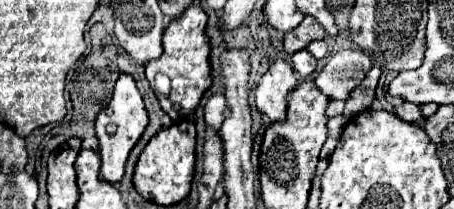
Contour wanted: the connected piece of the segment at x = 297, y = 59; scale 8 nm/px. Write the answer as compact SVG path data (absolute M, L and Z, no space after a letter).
M304 50L304 52L296 52L292 54L292 68L302 76L302 78L310 78L316 72L316 58Z

